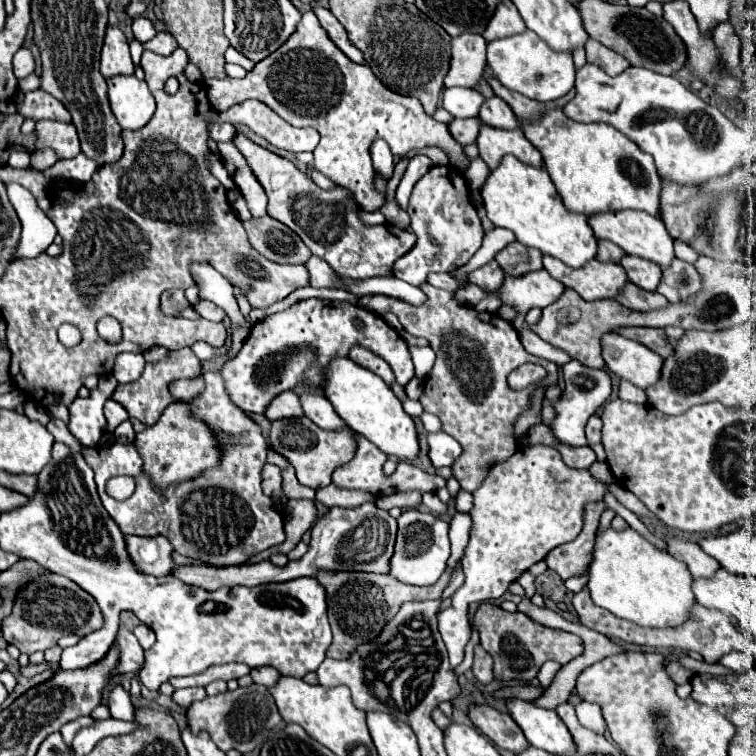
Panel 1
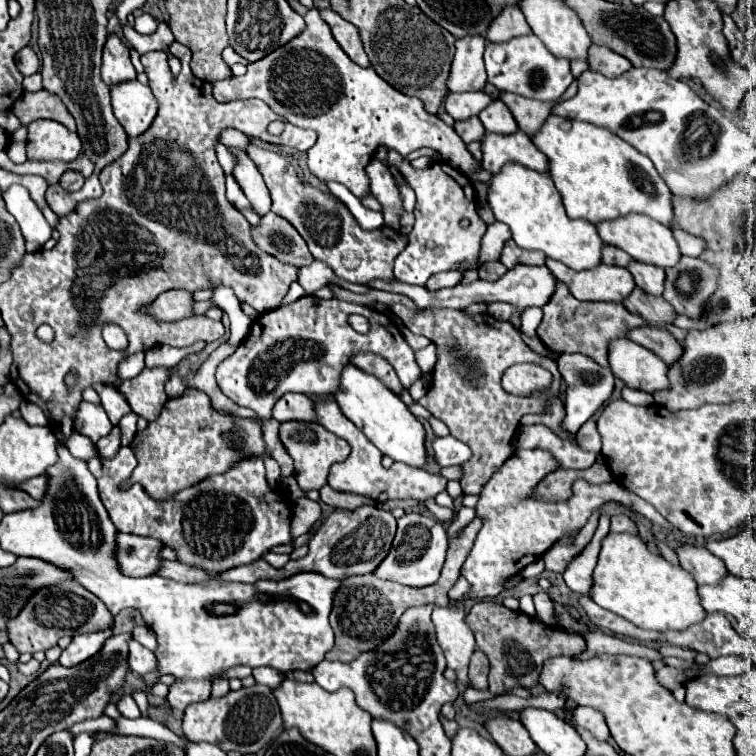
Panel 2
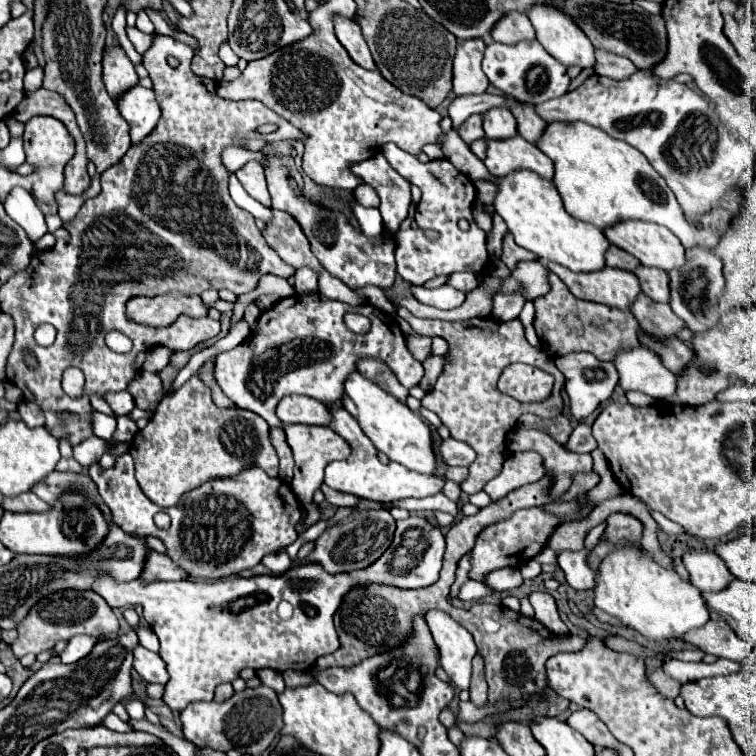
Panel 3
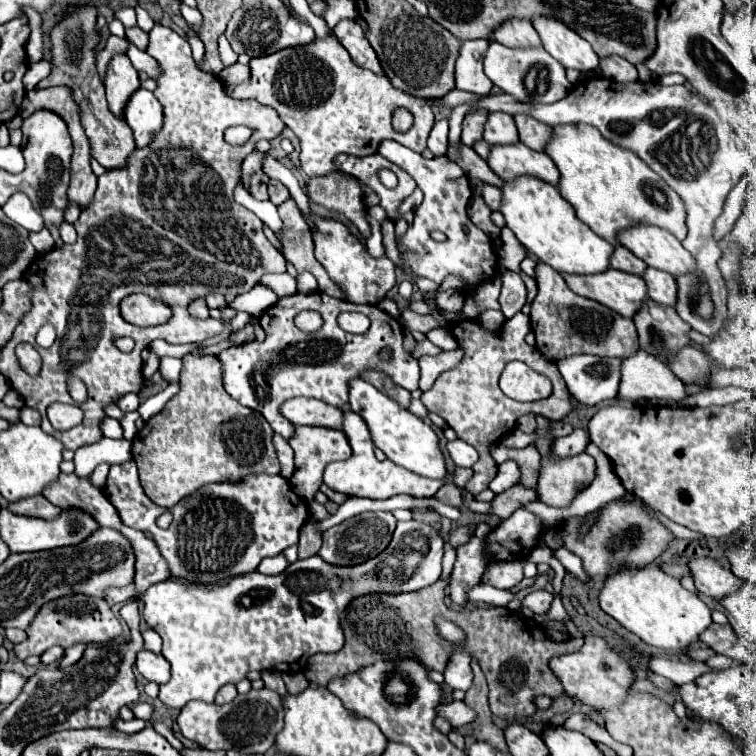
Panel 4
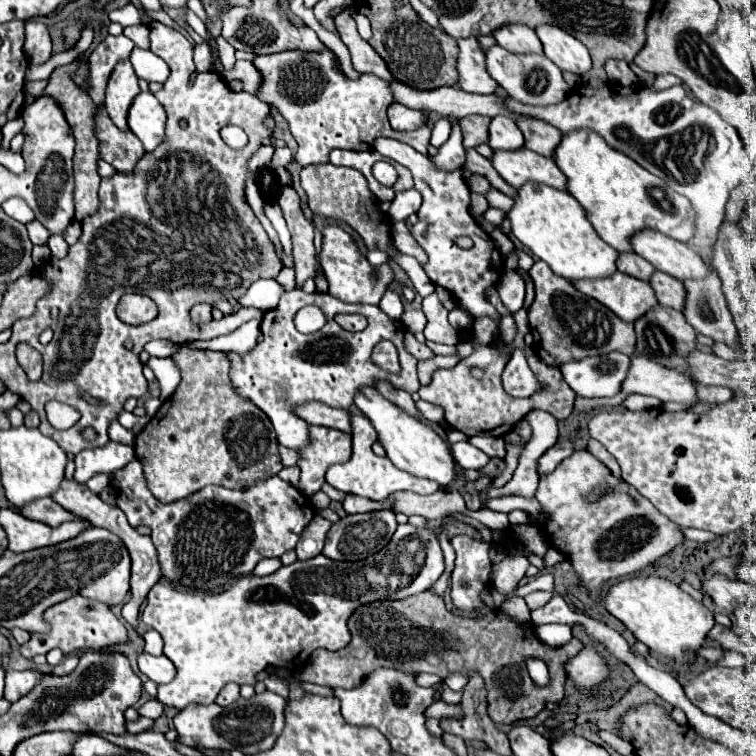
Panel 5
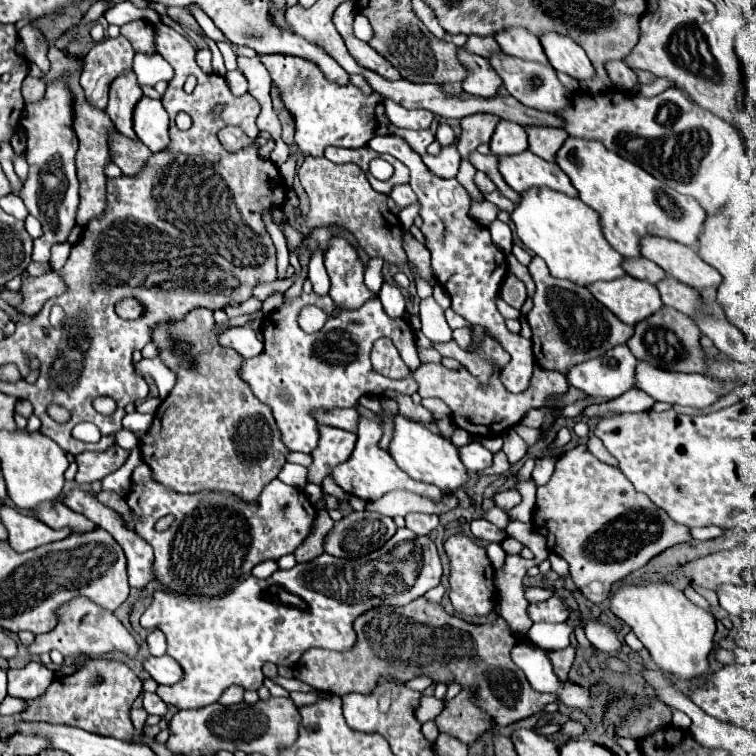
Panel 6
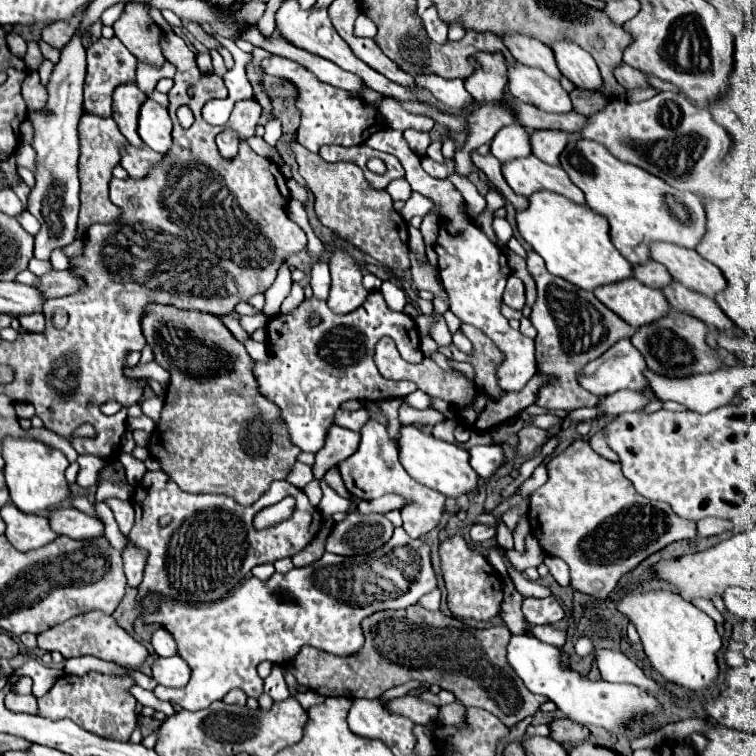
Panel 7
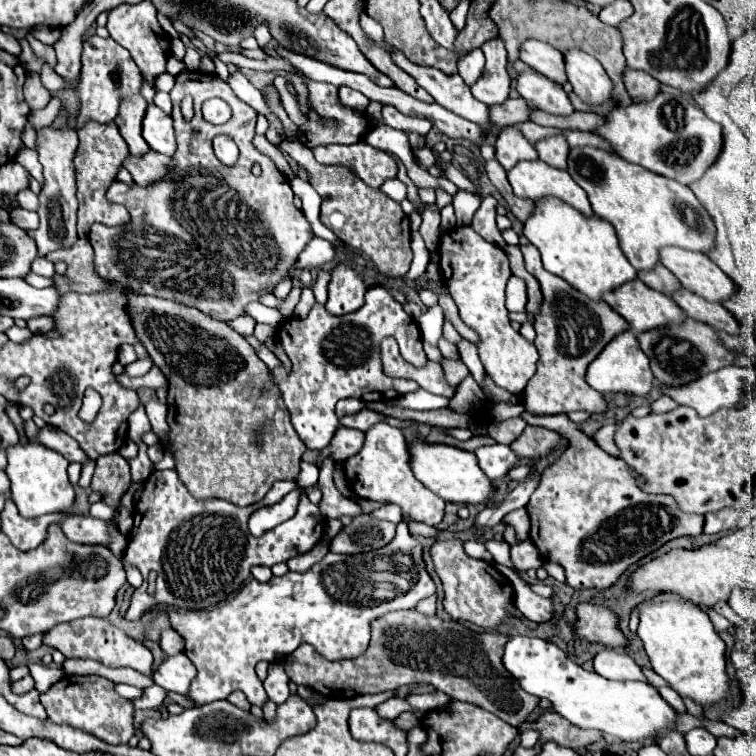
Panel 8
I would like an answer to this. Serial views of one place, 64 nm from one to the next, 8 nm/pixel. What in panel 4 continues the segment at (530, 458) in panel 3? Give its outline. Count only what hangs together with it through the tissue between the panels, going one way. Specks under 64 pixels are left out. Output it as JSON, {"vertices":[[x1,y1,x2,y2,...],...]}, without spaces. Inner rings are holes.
{"vertices":[[506,460,504,464,498,466,498,474,496,478,490,482,490,490,494,490,496,494,512,488,520,478,520,470,518,470,518,464,514,460]]}

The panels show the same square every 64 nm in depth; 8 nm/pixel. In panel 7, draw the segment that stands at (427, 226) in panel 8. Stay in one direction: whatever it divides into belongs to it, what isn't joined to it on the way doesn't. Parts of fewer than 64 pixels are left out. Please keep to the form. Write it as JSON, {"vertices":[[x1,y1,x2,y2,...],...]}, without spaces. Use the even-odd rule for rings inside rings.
{"vertices":[[428,212,424,216,424,220,422,220,420,232,422,232,424,242,430,248,430,252,434,248,434,242,436,242,436,236,438,236,438,228,440,228,440,216,438,216,438,212]]}

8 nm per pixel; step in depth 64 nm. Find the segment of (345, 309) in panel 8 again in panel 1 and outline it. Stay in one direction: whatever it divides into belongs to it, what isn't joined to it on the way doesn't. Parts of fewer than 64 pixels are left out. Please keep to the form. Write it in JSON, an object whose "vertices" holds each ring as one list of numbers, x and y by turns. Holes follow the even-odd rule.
{"vertices":[[238,134,234,138,234,144,246,156,252,172,262,182,268,194,268,214,300,234,310,252,326,260,336,270,336,274,352,280,392,276,392,264,396,262,396,258,400,258,414,246,416,236,412,232,400,230,392,224,362,224,356,212,356,202,348,190,318,188,290,160,250,142,244,134]]}

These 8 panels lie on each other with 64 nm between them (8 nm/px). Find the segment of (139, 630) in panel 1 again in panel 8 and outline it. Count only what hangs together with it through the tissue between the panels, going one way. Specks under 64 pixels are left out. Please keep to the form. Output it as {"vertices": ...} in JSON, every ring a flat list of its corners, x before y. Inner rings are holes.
{"vertices":[[164,630,160,646,168,656,180,654,180,652,184,652,184,638,176,630]]}

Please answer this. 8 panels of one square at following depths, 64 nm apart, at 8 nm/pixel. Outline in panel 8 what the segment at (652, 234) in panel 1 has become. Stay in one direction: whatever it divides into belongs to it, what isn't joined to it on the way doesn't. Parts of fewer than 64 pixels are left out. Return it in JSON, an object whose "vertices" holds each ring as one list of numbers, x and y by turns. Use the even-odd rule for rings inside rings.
{"vertices":[[662,248,662,264,682,282,682,286,708,302,724,304,736,294,736,284,706,254,680,248]]}

